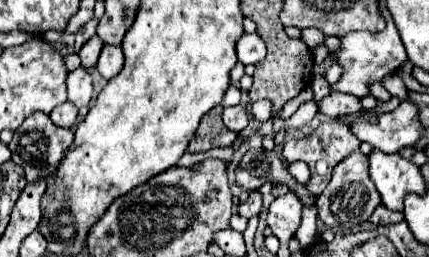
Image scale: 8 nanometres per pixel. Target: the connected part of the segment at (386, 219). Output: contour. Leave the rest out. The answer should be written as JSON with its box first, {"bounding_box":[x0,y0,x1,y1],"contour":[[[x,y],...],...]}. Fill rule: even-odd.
{"bounding_box":[370,205,404,225],"contour":[[[378,205],[370,217],[370,221],[374,225],[392,225],[392,223],[398,223],[402,219],[404,219],[402,211],[390,211],[390,209],[384,209],[384,205]]]}

